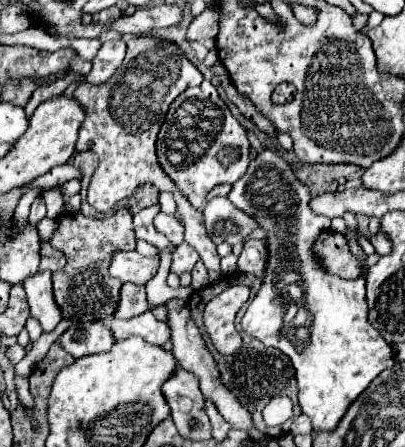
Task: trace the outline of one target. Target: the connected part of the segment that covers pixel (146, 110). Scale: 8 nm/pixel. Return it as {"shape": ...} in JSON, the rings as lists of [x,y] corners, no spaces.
{"shape":[[[151,35],[131,37],[127,41],[127,55],[123,59],[123,65],[109,81],[83,81],[73,93],[73,99],[85,111],[85,121],[81,123],[75,149],[79,153],[91,149],[99,155],[99,167],[89,185],[89,203],[101,213],[111,211],[141,183],[153,183],[159,191],[171,191],[183,213],[185,241],[199,253],[203,265],[209,271],[211,283],[217,283],[225,277],[225,273],[219,267],[221,257],[215,251],[215,243],[207,237],[207,231],[203,229],[203,215],[197,209],[191,209],[187,199],[175,193],[175,185],[171,185],[171,179],[163,173],[163,169],[159,169],[155,155],[157,133],[163,125],[171,101],[187,87],[195,87],[201,81],[201,71],[185,57],[185,53],[175,43]]]}

